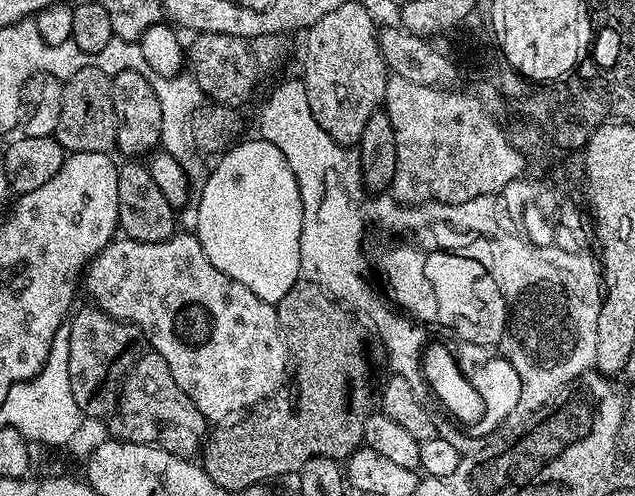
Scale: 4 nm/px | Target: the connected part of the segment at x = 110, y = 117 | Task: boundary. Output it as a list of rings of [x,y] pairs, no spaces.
[[[93,65],[83,67],[63,81],[63,99],[59,107],[59,123],[57,124],[56,138],[66,154],[71,153],[109,153],[113,144],[118,144],[117,116],[115,107],[111,103],[111,77]]]

